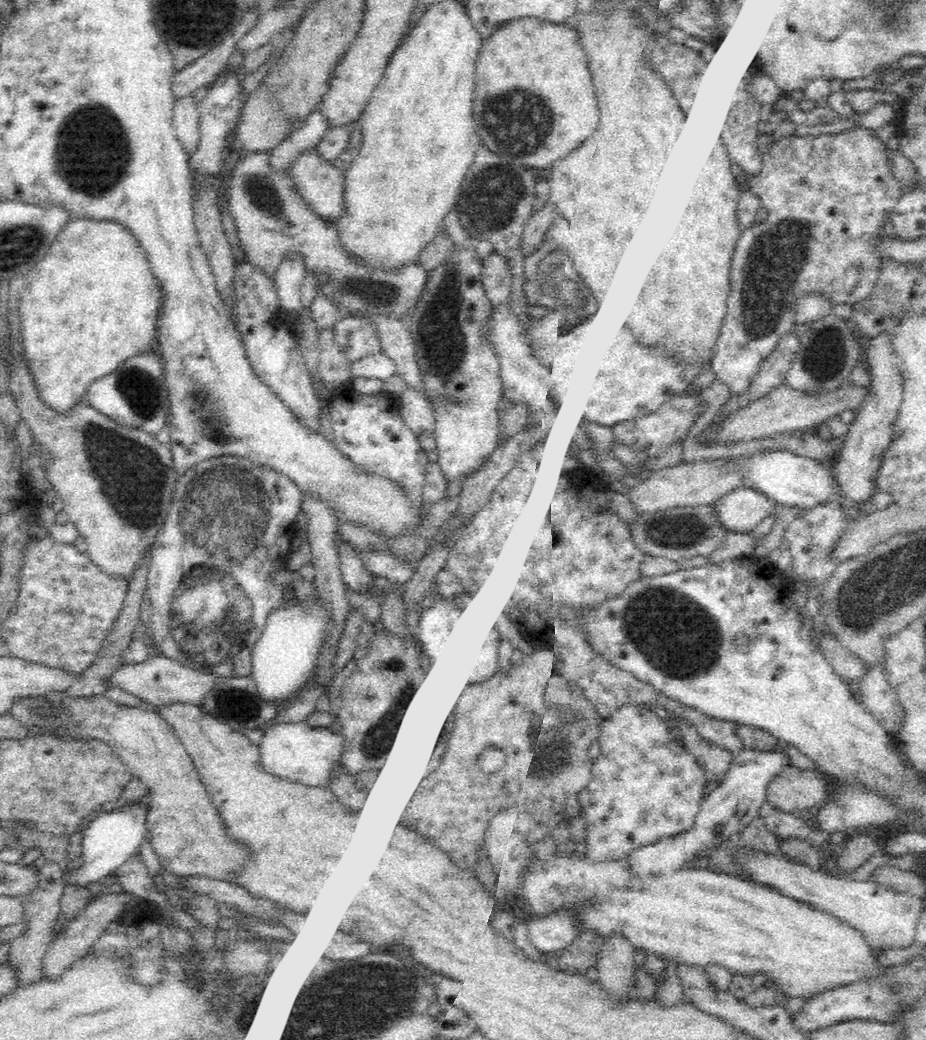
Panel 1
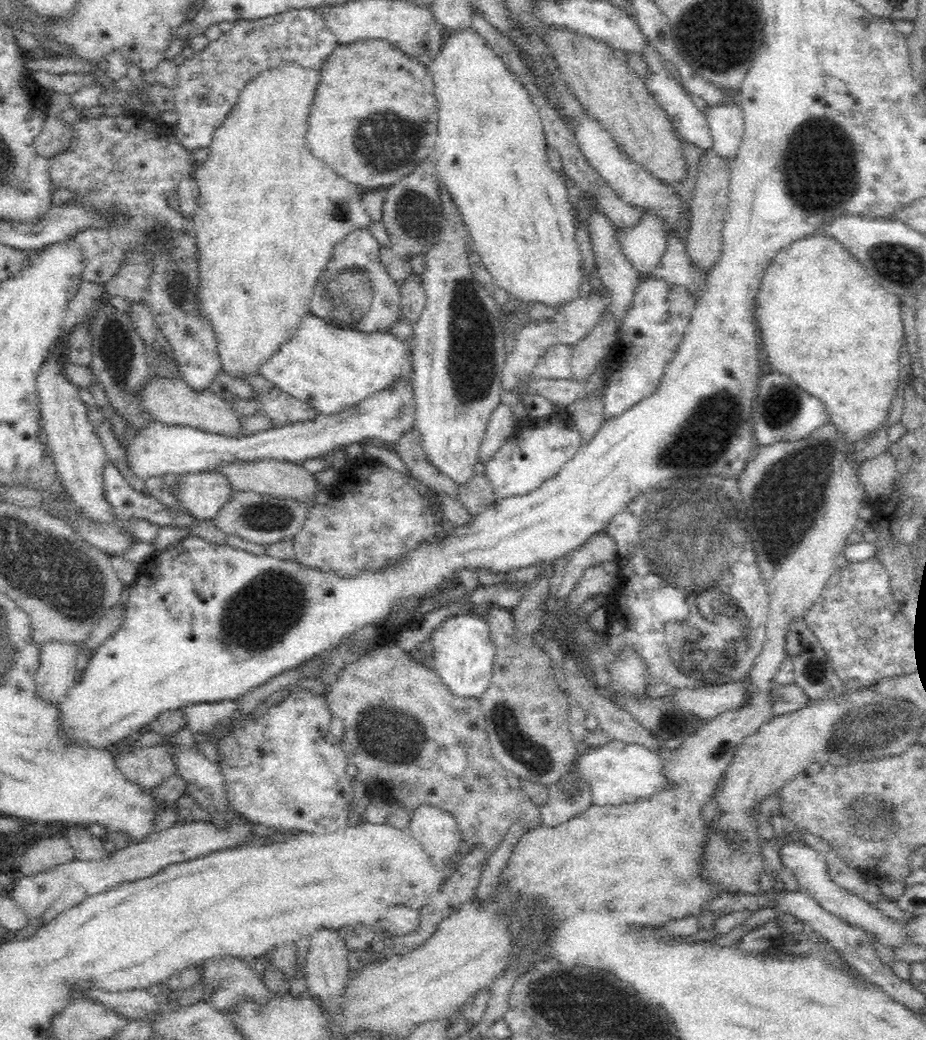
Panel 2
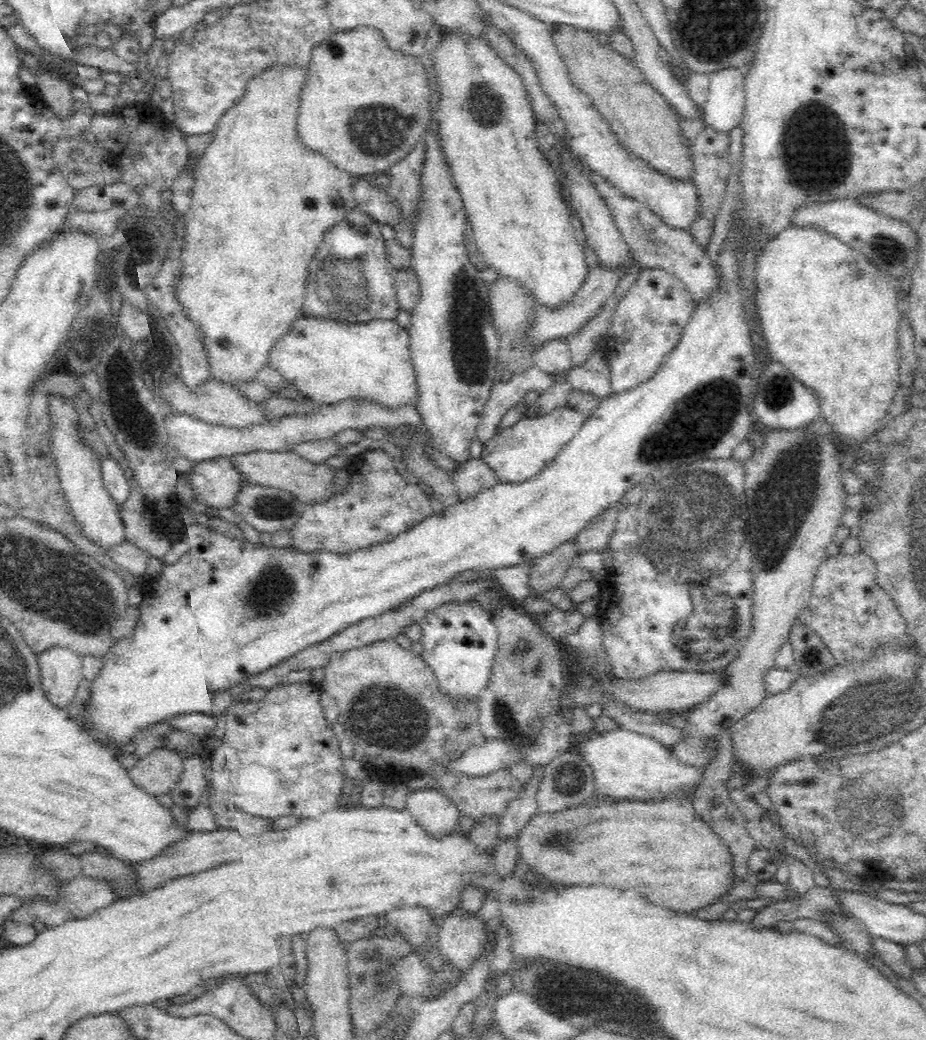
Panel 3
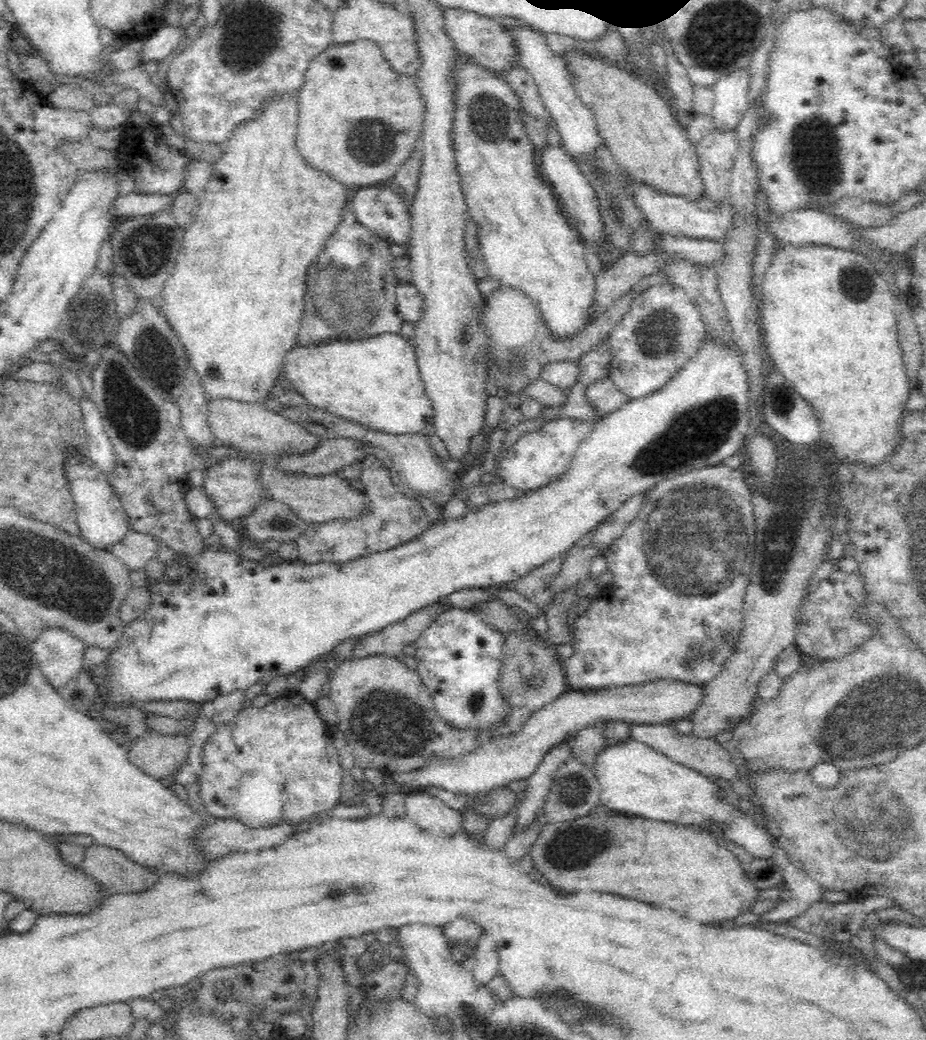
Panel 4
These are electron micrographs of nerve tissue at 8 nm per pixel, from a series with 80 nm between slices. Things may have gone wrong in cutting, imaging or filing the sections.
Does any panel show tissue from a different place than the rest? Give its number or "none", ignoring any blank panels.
none

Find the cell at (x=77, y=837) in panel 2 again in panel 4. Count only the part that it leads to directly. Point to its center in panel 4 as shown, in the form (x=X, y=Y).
(x=118, y=876)

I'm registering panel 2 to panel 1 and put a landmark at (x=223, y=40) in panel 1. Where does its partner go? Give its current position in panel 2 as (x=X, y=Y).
(x=690, y=60)

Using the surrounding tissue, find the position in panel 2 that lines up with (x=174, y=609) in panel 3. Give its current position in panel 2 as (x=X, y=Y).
(x=171, y=597)

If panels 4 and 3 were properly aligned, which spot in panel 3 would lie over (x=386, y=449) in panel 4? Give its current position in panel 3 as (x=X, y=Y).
(x=383, y=437)

